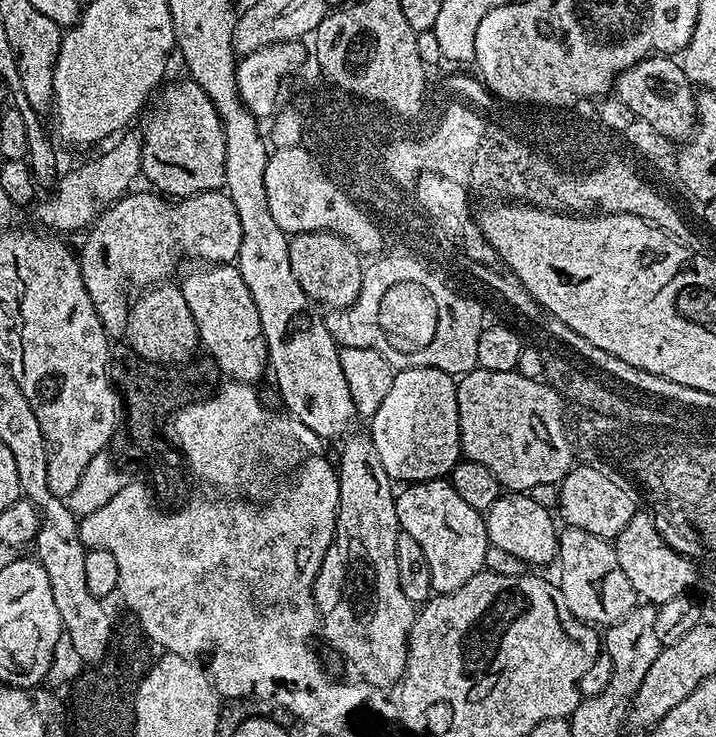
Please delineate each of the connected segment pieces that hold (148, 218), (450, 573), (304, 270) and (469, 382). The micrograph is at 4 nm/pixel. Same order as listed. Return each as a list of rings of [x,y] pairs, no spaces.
[[[129,191],[116,203],[108,205],[94,223],[87,229],[88,237],[84,245],[78,248],[78,259],[82,270],[82,282],[86,282],[86,294],[90,294],[90,302],[94,302],[94,310],[102,322],[109,337],[123,337],[128,331],[130,315],[130,295],[128,296],[128,280],[136,284],[152,286],[164,282],[176,268],[176,263],[183,256],[197,256],[209,265],[231,264],[240,255],[242,246],[242,222],[238,222],[238,210],[234,210],[234,202],[227,191],[200,192],[196,196],[186,196],[169,202],[163,195],[155,191]]]
[[[444,478],[418,480],[401,488],[396,497],[400,531],[422,546],[430,566],[433,593],[458,590],[485,571],[484,559],[490,547],[485,517],[459,496],[451,482]]]
[[[297,232],[289,239],[290,270],[298,278],[298,286],[312,299],[313,304],[325,309],[348,308],[362,290],[365,265],[360,264],[361,253],[348,240],[333,232]]]
[[[479,366],[456,380],[460,451],[463,459],[486,466],[486,470],[498,478],[501,489],[512,494],[528,494],[532,487],[542,483],[559,485],[574,467],[574,453],[568,440],[570,429],[563,425],[560,413],[562,399],[552,389],[551,383],[543,384],[542,380],[531,380],[515,370],[499,372]]]

